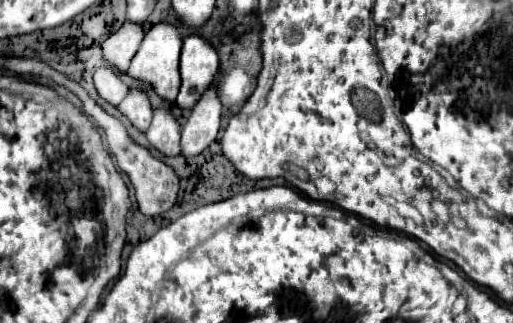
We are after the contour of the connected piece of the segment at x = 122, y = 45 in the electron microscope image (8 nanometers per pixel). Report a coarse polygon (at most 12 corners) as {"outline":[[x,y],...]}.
{"outline":[[124,22],[102,42],[102,58],[126,72],[144,30]]}

